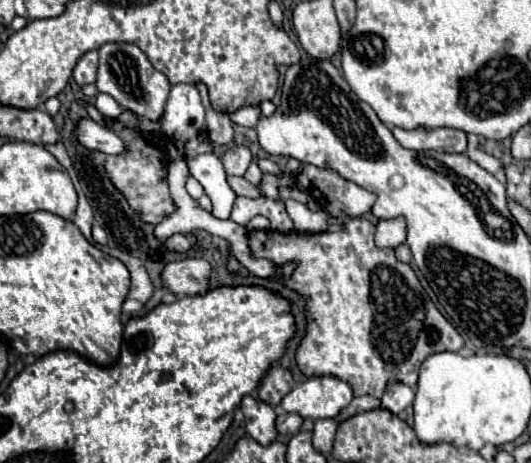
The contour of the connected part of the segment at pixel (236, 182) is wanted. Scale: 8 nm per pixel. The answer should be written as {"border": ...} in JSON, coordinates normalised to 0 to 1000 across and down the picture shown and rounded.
{"border":[[[429,378],[429,400],[437,404],[437,413],[441,413],[444,421],[460,421],[460,425],[478,425],[478,421],[486,421],[486,408],[482,408],[475,395],[467,395],[460,382]]]}

